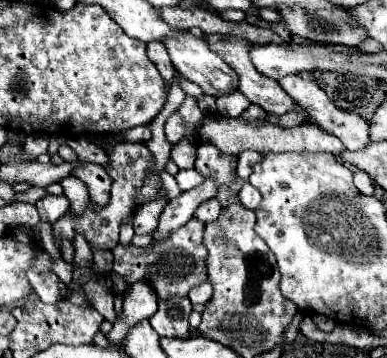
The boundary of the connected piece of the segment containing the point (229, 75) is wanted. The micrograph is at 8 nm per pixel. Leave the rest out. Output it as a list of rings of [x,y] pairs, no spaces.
[[[188,31],[188,33],[184,33],[184,37],[168,37],[168,41],[162,41],[162,43],[164,43],[164,47],[172,59],[174,69],[180,75],[184,75],[186,79],[198,83],[206,95],[226,95],[226,93],[236,91],[238,75],[222,61],[220,55],[210,51],[208,45],[204,41],[200,41],[200,37],[194,37]]]

